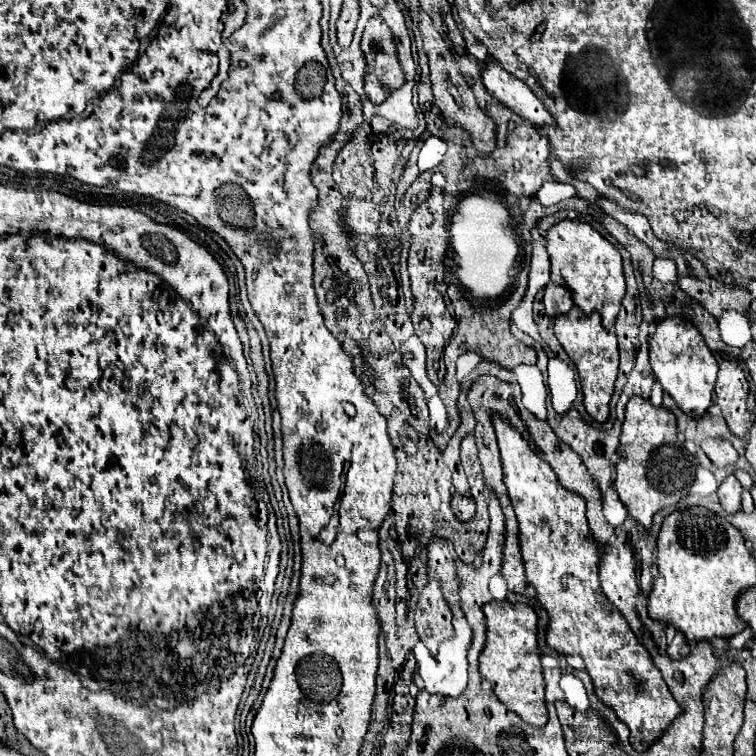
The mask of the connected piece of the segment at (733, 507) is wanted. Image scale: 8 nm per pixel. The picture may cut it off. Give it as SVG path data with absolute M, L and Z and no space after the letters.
M727 476L719 486L719 504L727 514L737 514L741 510L741 484L735 476Z

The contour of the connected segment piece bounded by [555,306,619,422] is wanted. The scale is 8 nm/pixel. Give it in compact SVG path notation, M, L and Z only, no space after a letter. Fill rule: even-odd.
M573 306L567 314L555 318L555 336L579 372L583 388L583 406L587 414L597 422L605 422L609 418L609 400L613 394L613 384L617 380L617 368L619 368L615 332L603 328L601 316L597 312L585 314L581 308Z

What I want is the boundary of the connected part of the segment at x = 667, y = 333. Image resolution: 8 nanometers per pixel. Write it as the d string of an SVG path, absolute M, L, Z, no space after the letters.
M679 316L661 320L657 324L657 332L649 338L649 358L655 378L675 400L675 404L691 418L703 416L713 402L717 360L703 342L703 336L697 332L697 328Z

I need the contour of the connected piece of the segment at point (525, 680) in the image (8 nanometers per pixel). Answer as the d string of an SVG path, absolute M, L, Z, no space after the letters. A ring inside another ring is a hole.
M487 602L485 614L485 646L479 656L479 672L491 684L497 698L527 724L543 728L547 724L547 708L543 696L543 676L537 652L537 616L529 604L523 602Z

